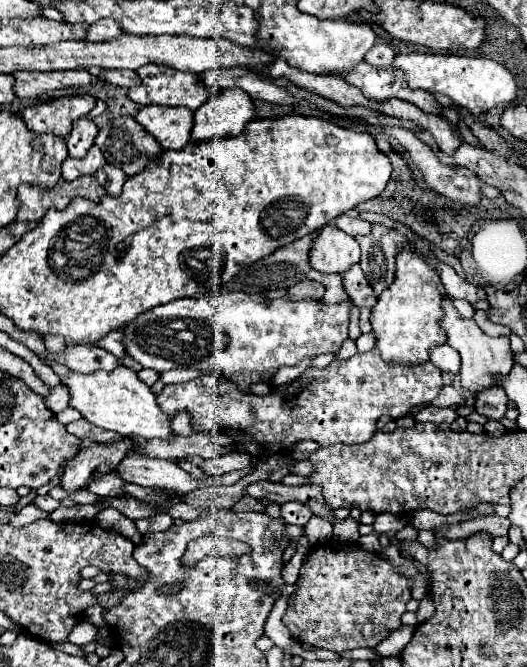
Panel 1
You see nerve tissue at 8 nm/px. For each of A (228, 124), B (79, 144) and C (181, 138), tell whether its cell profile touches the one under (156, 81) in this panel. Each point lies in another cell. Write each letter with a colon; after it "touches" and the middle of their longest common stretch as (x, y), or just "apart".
A: touches (206, 101)
B: apart
C: touches (170, 105)

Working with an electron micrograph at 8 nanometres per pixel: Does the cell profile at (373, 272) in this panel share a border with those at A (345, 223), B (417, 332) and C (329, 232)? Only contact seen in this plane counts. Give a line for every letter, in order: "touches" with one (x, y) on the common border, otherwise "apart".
A: touches (366, 233)
B: touches (395, 267)
C: touches (359, 249)

